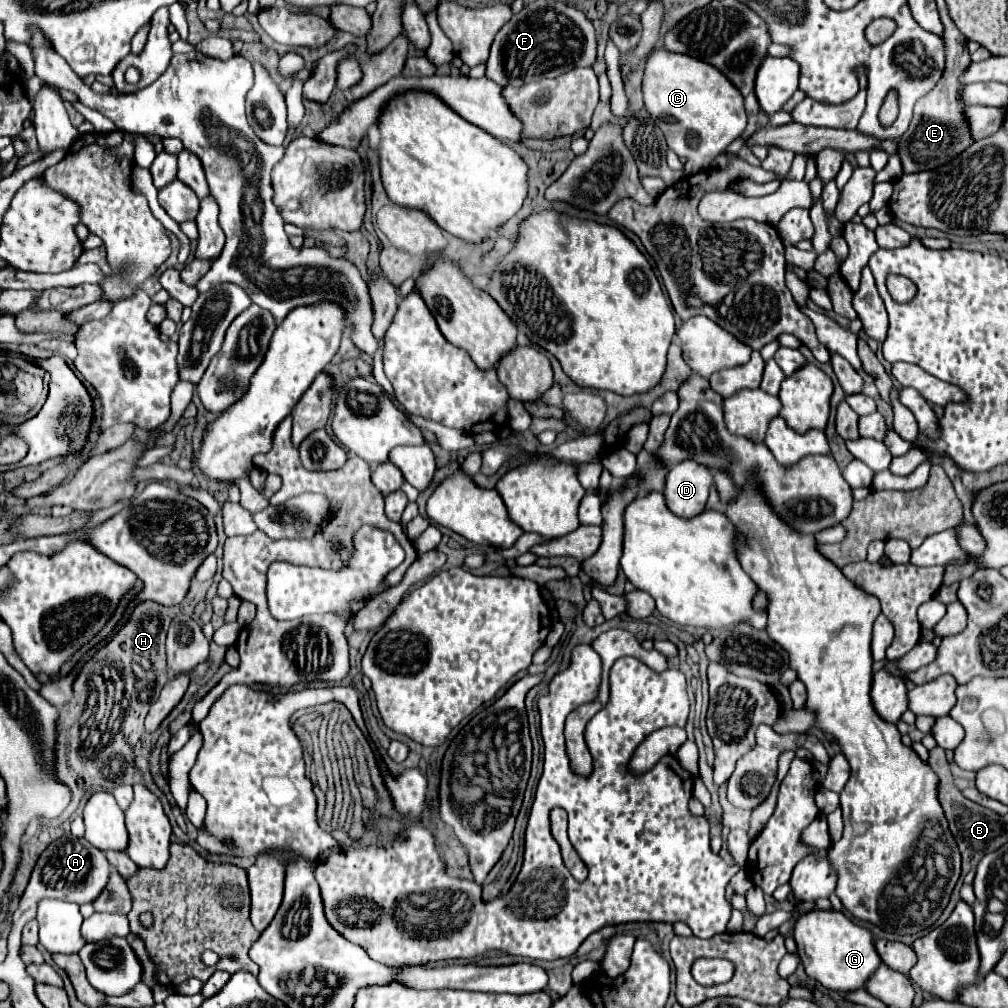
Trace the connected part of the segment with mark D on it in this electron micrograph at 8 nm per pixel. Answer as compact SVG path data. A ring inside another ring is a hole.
M684 460L670 468L666 478L666 504L680 518L694 518L706 510L712 474L704 464Z

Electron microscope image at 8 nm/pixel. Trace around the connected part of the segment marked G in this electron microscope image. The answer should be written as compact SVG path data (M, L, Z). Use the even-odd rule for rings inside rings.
M816 908L800 916L794 926L794 940L798 944L798 956L806 968L806 974L828 990L844 994L860 990L866 986L866 980L872 976L872 972L876 972L876 968L882 964L872 932L836 910Z

